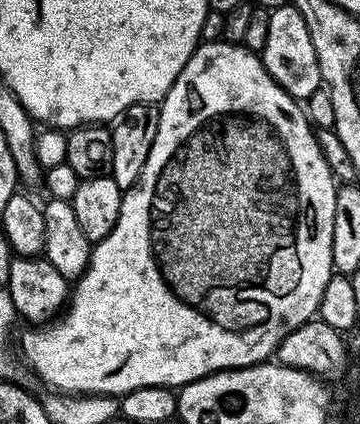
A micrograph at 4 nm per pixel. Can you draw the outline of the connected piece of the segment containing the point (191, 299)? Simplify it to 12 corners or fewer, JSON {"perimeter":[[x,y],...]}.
{"perimeter":[[199,42],[63,319],[55,392],[255,367],[317,316],[303,104]]}

